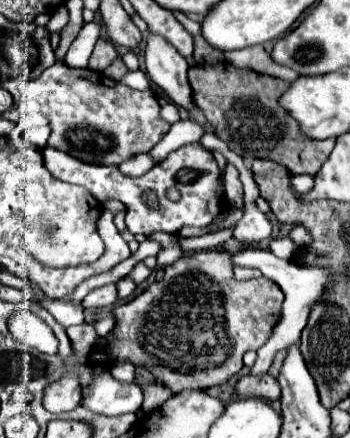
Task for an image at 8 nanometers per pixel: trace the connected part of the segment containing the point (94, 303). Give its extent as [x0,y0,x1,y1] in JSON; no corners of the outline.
[82,285,118,307]

